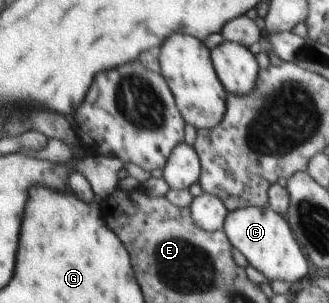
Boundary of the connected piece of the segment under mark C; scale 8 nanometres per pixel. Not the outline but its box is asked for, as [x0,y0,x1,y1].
[224,205,309,284]

